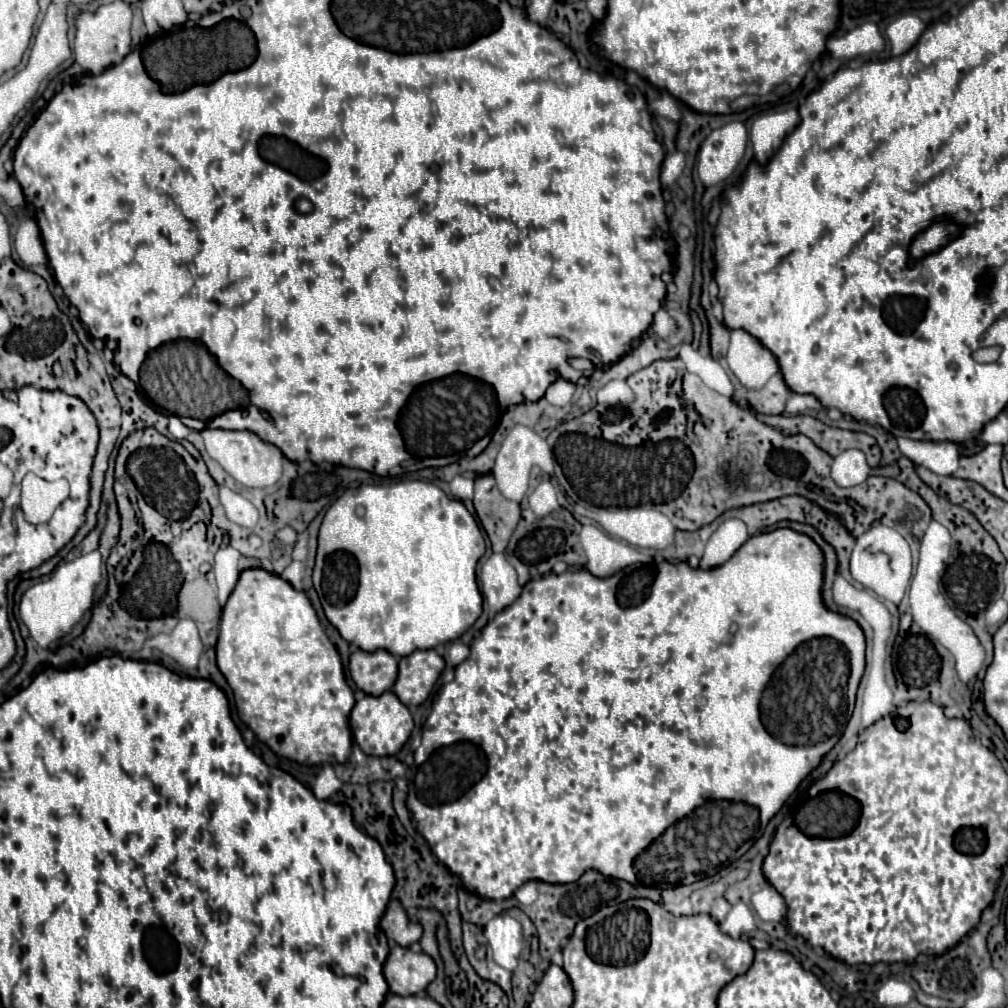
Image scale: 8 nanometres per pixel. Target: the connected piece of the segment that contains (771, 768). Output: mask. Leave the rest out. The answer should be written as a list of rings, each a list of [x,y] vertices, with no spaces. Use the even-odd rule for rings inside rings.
[[[788,528],[752,536],[726,564],[712,570],[692,568],[688,562],[652,562],[644,566],[628,566],[610,578],[594,578],[588,570],[580,570],[550,574],[528,582],[522,588],[520,598],[510,604],[510,608],[496,614],[474,640],[470,658],[456,668],[454,680],[440,690],[432,714],[424,724],[422,746],[426,750],[426,762],[422,762],[416,774],[408,778],[406,800],[406,806],[416,820],[416,830],[426,838],[438,862],[458,876],[468,892],[476,892],[490,900],[506,900],[530,880],[550,884],[576,882],[590,868],[634,886],[638,882],[642,886],[660,882],[690,884],[738,860],[754,844],[756,834],[758,838],[762,836],[768,820],[782,808],[798,784],[838,742],[836,722],[840,726],[844,718],[848,722],[855,707],[856,692],[864,673],[866,642],[862,644],[862,630],[854,620],[824,608],[820,586],[820,548],[808,536]],[[824,732],[826,740],[822,740],[822,744],[812,744],[816,742],[812,736],[824,736]]]

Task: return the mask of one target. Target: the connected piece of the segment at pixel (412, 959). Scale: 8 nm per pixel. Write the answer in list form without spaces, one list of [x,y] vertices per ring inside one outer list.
[[[392,946],[384,964],[384,976],[392,994],[422,994],[426,986],[436,978],[436,964],[424,952],[412,952],[410,948]]]

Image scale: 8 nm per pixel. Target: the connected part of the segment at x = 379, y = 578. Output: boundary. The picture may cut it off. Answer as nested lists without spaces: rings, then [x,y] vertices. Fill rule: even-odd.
[[[402,480],[388,486],[360,486],[356,490],[350,488],[326,510],[318,534],[318,554],[316,554],[316,566],[312,578],[322,608],[326,612],[326,618],[330,620],[332,626],[336,626],[336,630],[346,642],[352,642],[366,652],[374,652],[382,648],[394,656],[408,656],[414,648],[436,648],[438,644],[458,640],[476,622],[476,618],[482,612],[482,594],[476,584],[476,564],[482,556],[484,556],[484,538],[480,526],[462,502],[450,500],[436,484],[420,482],[420,480]]]

